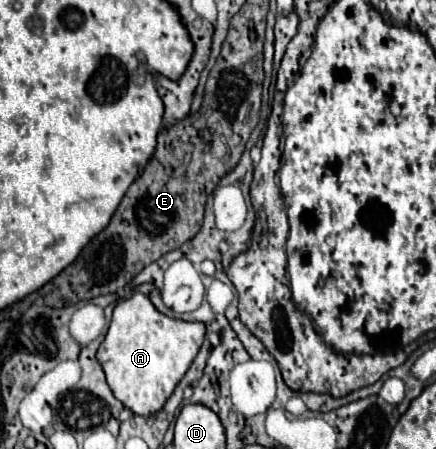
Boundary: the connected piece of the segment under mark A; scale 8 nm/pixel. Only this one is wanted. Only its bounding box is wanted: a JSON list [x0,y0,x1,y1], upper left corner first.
[98,292,206,416]

